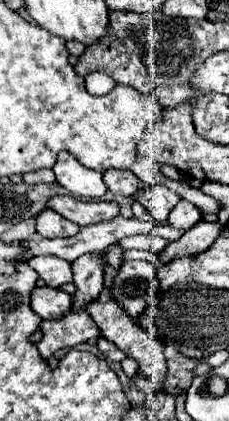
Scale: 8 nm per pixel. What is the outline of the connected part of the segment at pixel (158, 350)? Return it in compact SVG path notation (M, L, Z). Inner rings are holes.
M97 298L97 300L89 302L89 304L85 306L85 310L93 316L95 324L99 326L101 334L103 334L107 340L111 340L111 342L113 342L119 350L123 350L127 356L135 358L135 360L139 362L139 366L143 368L145 376L149 376L149 378L153 378L155 382L163 384L165 374L167 374L167 360L165 360L165 356L163 356L163 344L161 344L159 340L155 340L147 330L139 328L139 324L135 324L135 320L133 320L131 316L127 316L127 314L123 312L123 308L119 308L119 304L115 304L115 300L111 300L111 298L105 298L105 300Z

